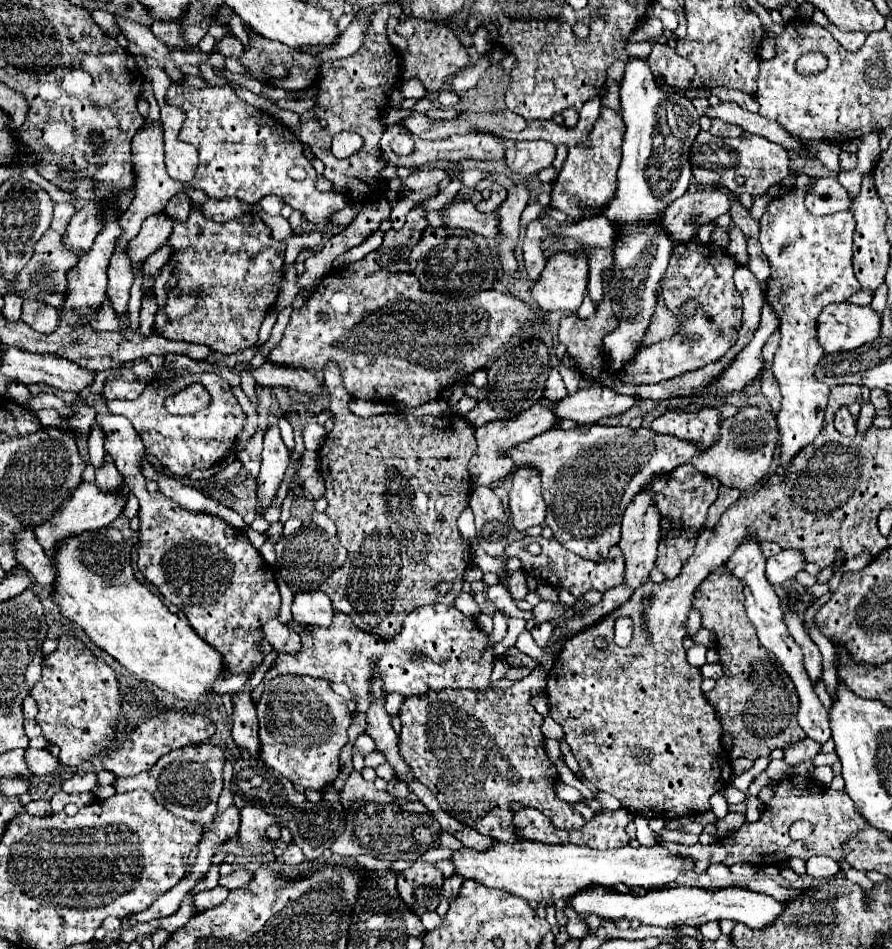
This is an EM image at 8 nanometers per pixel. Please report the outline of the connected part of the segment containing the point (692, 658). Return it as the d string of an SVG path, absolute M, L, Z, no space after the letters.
M694 644L694 646L688 650L688 662L690 662L692 666L696 666L696 668L704 666L704 662L706 662L704 646L700 646L700 644Z

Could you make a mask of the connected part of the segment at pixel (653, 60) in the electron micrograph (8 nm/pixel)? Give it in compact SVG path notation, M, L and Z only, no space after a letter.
M652 46L652 52L648 56L648 64L652 70L654 80L662 80L664 84L676 86L678 90L692 90L692 78L694 78L694 64L690 64L686 58L680 58L672 48L666 46Z

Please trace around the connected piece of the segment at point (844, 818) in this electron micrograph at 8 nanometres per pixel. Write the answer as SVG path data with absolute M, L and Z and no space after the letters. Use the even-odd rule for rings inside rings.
M784 776L782 780L776 782L774 796L764 804L764 810L760 812L760 820L744 822L744 826L738 832L726 838L718 838L710 846L702 846L702 844L684 846L673 842L662 842L662 846L666 846L666 850L670 850L673 854L690 856L694 860L694 874L706 872L710 864L734 866L738 862L748 862L748 864L768 866L768 862L778 864L794 856L800 860L808 860L810 856L828 856L840 864L844 860L844 844L866 826L868 826L866 820L858 816L850 796L846 796L844 790L836 792L830 788L820 788L816 786L814 778ZM796 820L806 820L812 824L812 834L806 840L794 842L788 836L788 828Z

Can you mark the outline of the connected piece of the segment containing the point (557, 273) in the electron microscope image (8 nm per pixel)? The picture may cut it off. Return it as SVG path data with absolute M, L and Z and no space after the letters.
M560 252L546 262L542 278L534 282L532 296L548 312L576 312L584 300L588 286L588 260Z

